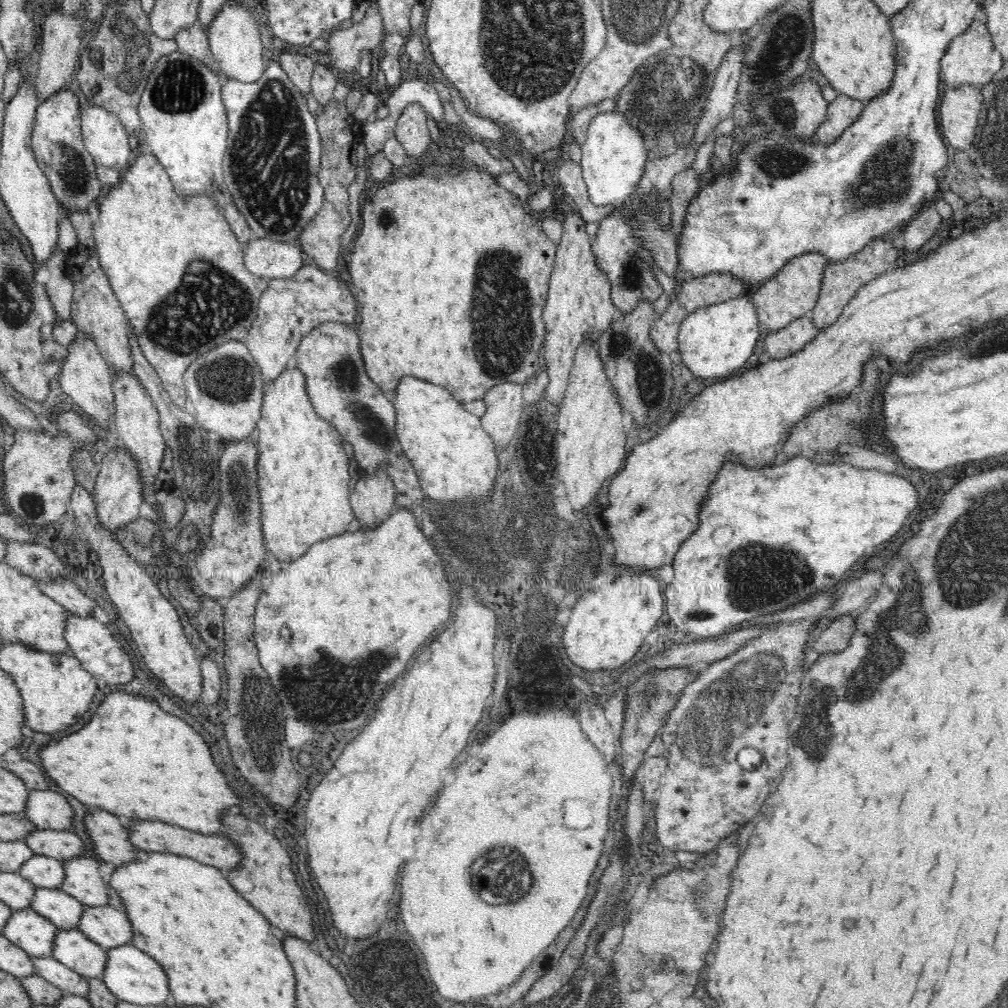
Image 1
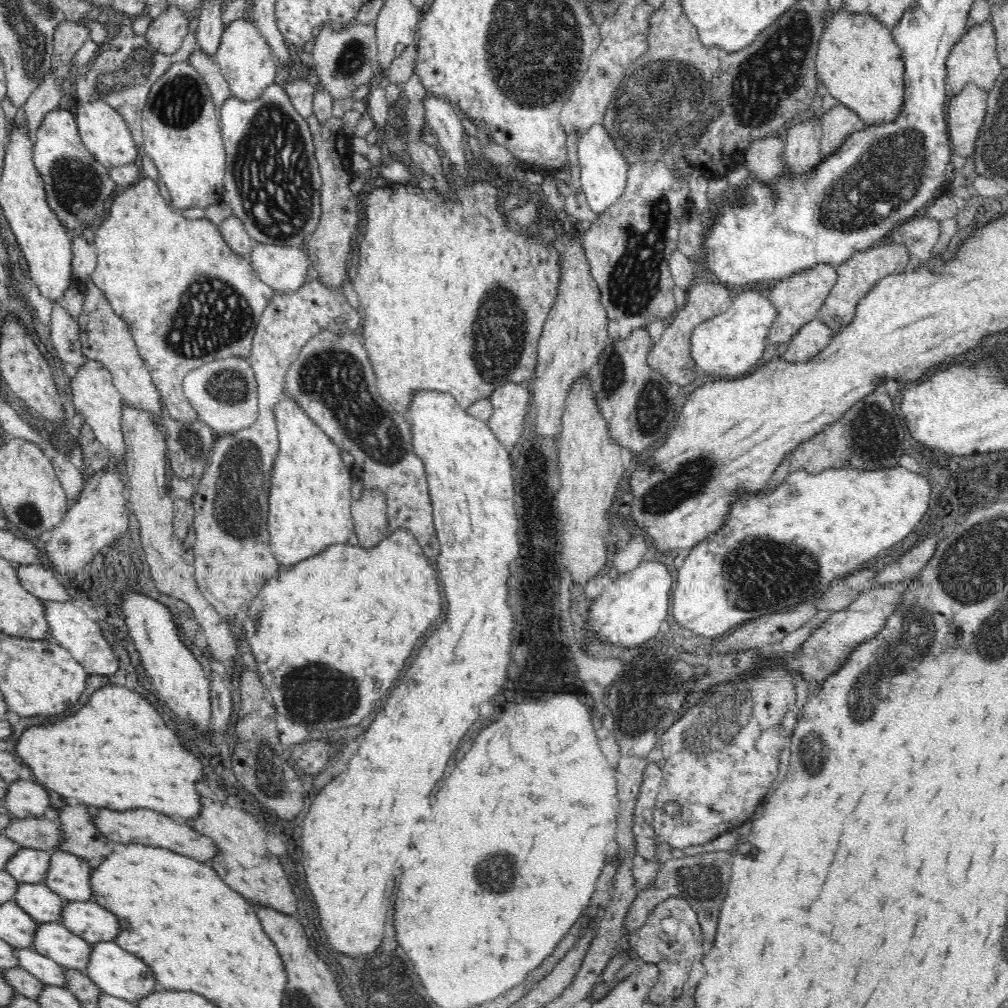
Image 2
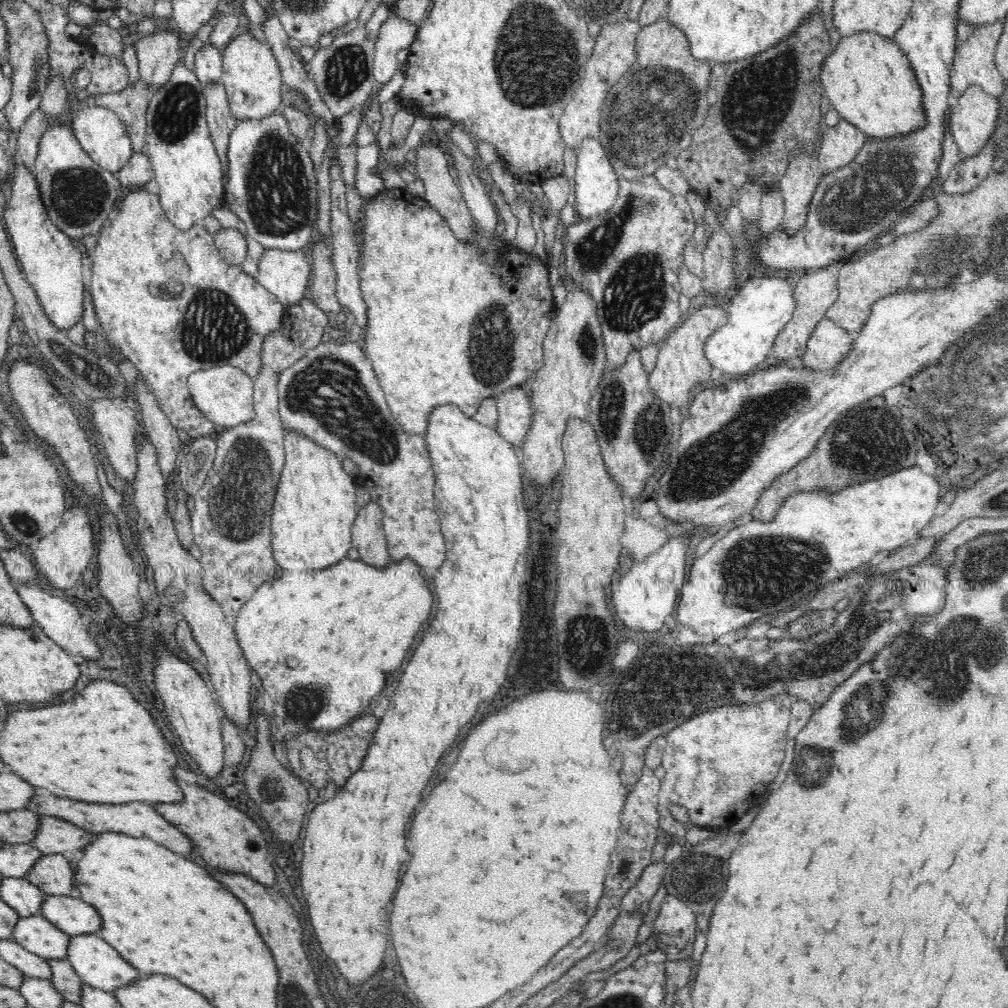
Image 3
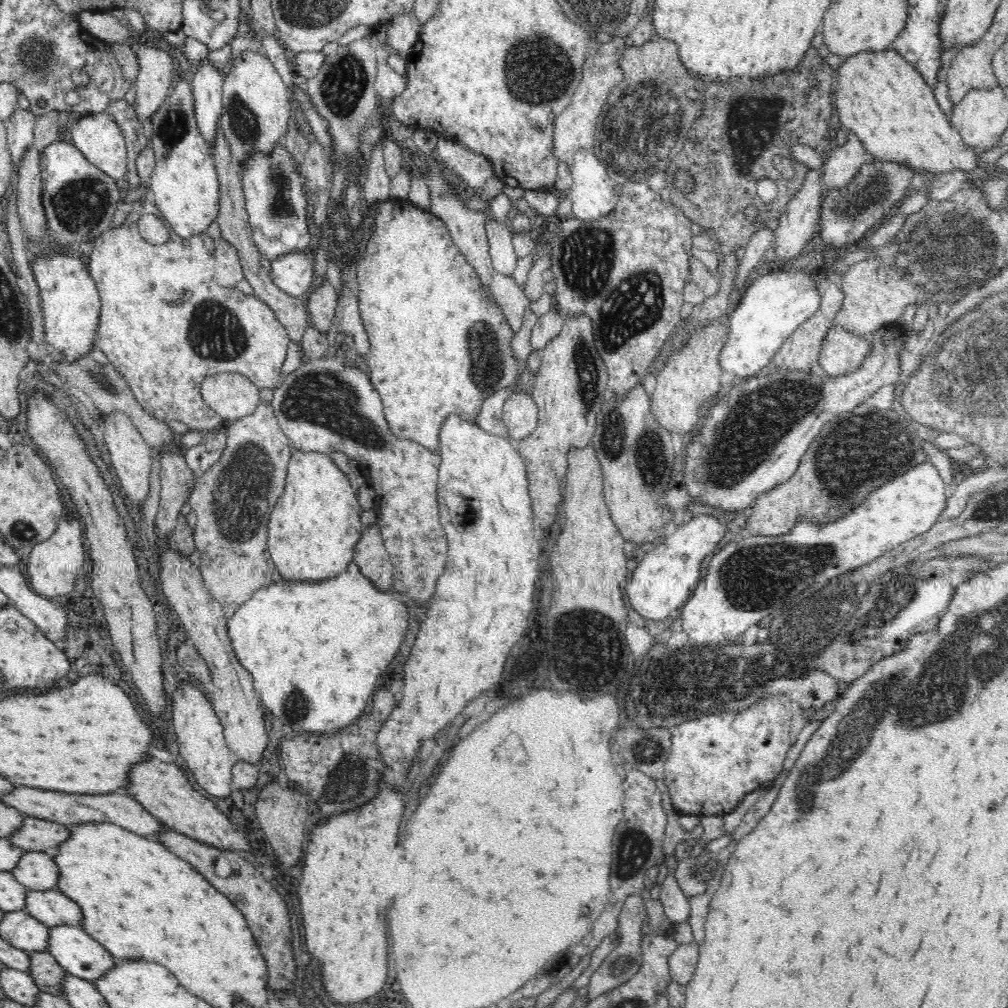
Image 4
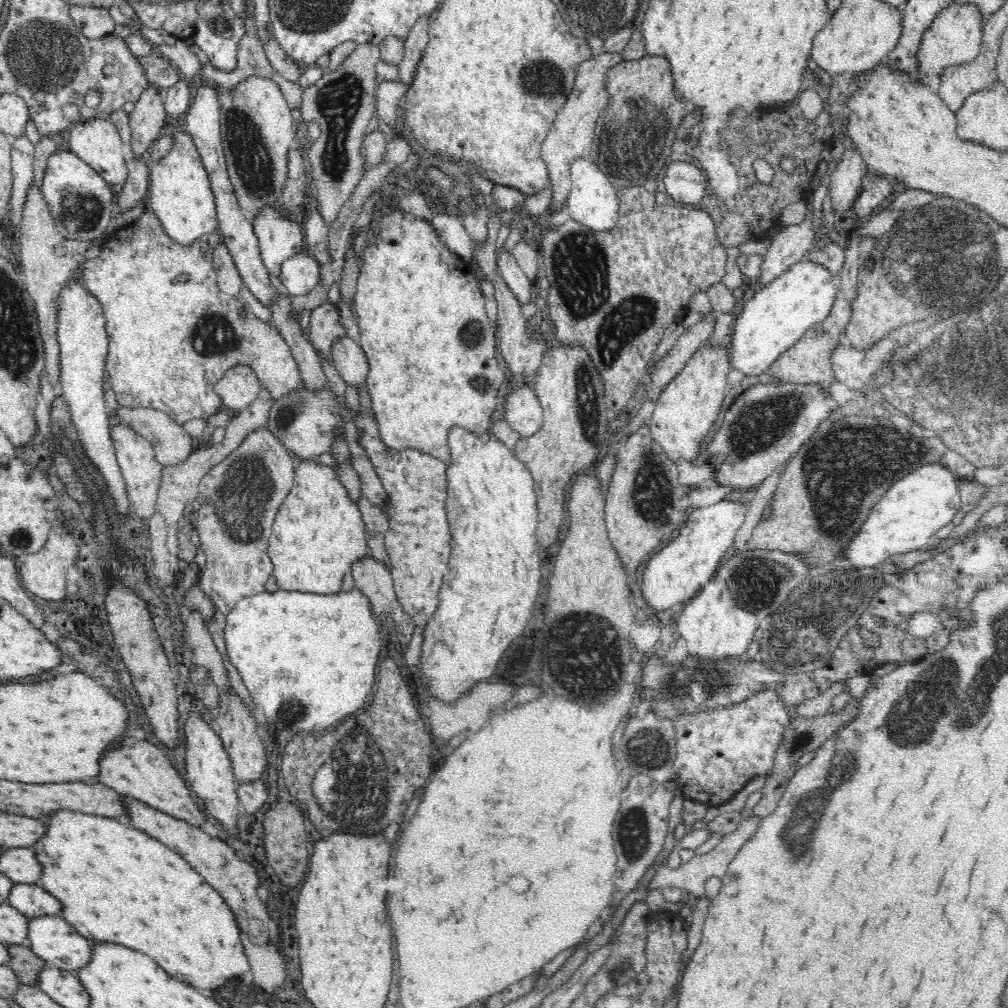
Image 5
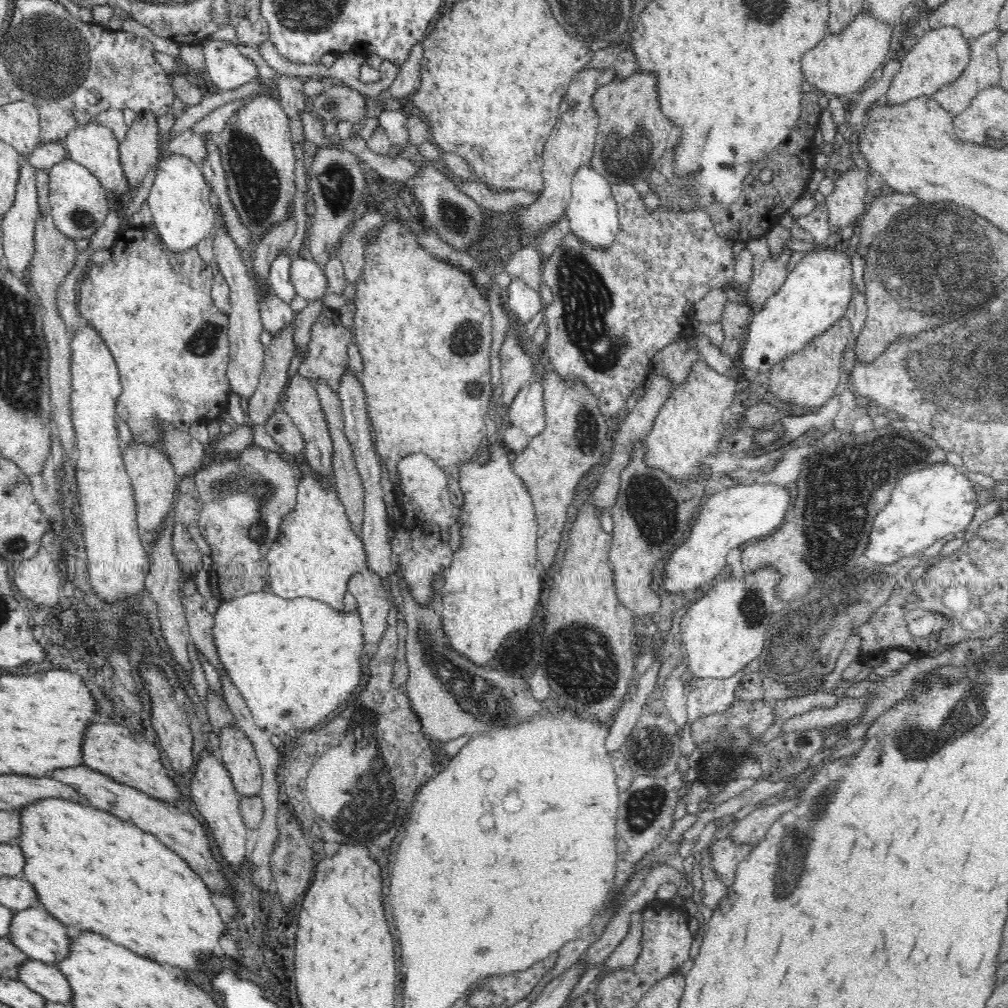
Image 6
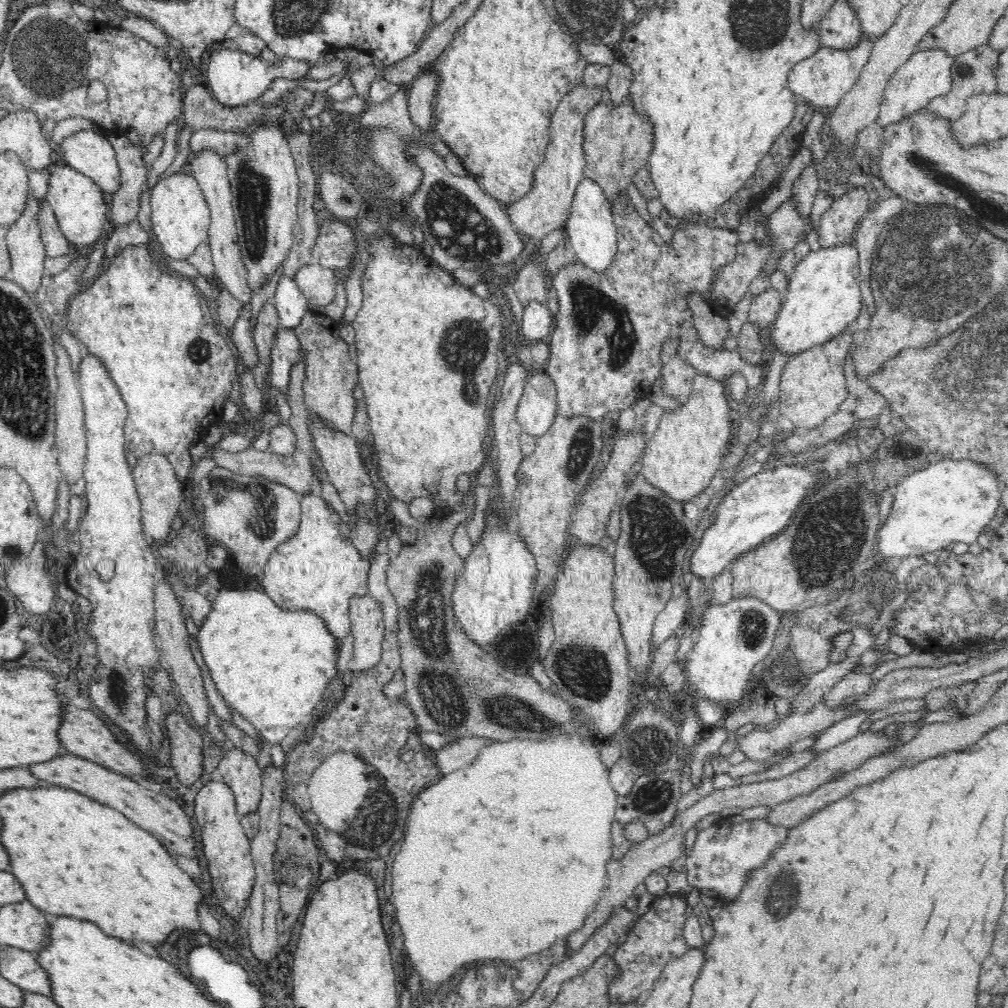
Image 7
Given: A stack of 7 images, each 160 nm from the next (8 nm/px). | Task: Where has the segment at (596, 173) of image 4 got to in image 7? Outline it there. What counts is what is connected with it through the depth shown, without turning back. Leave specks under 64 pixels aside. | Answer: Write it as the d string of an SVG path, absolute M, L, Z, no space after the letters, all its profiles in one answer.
M583 179L576 189L570 214L564 226L565 234L578 260L596 272L604 272L614 260L617 251L617 230L611 214L611 204L602 187L594 180Z

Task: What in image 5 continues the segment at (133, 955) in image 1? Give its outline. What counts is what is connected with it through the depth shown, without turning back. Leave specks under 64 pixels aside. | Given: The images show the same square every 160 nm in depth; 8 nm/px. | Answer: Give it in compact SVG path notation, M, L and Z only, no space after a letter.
M60 915L28 917L28 932L26 932L26 945L36 956L44 960L48 966L66 971L75 972L78 968L90 962L92 953L91 941L84 938L72 925L68 924Z

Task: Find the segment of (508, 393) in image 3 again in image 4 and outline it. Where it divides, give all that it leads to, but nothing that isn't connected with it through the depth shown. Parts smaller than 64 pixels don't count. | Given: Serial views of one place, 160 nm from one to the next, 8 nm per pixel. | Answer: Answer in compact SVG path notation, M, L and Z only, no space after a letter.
M528 389L514 390L503 404L503 421L506 423L510 440L523 440L537 427L539 410Z

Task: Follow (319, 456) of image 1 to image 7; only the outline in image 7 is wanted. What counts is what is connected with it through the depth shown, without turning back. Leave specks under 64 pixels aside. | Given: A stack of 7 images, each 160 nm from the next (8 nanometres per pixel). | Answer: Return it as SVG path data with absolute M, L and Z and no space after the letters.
M313 491L300 496L301 521L297 533L270 553L260 584L264 592L282 610L308 611L324 621L333 634L340 655L342 642L351 634L350 599L364 596L368 590L368 561L360 557L352 543L351 527Z

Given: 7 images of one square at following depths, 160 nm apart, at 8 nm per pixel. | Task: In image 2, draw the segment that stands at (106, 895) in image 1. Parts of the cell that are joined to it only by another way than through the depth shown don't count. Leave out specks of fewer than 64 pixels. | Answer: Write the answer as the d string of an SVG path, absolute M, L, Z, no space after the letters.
M54 850L50 852L43 884L65 901L90 901L90 870L90 865L79 856Z

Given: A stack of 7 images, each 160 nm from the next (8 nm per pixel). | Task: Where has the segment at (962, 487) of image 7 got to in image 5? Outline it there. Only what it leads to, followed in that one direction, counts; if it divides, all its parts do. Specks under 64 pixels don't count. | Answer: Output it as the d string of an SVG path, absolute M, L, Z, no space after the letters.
M942 464L920 466L916 472L904 476L886 494L884 500L874 504L862 528L846 550L846 558L854 566L878 566L882 560L926 547L934 533L954 520L961 510L959 495L961 479Z

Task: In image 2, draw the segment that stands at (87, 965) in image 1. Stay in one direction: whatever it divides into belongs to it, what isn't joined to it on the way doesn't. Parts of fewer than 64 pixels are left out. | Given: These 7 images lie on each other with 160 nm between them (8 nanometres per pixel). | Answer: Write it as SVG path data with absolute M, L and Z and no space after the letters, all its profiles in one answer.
M56 921L36 924L32 932L31 948L60 966L80 970L82 973L86 970L91 954L90 945L84 939Z

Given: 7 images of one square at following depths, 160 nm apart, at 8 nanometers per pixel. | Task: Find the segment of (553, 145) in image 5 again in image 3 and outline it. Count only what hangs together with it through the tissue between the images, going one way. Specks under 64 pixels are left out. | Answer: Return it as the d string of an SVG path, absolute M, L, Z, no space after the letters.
M624 18L611 25L602 25L602 29L595 38L592 56L585 64L585 75L573 94L570 103L559 120L560 138L566 147L576 151L584 139L599 138L601 114L609 90L620 80L620 77L636 62L636 37L640 32L638 21Z

